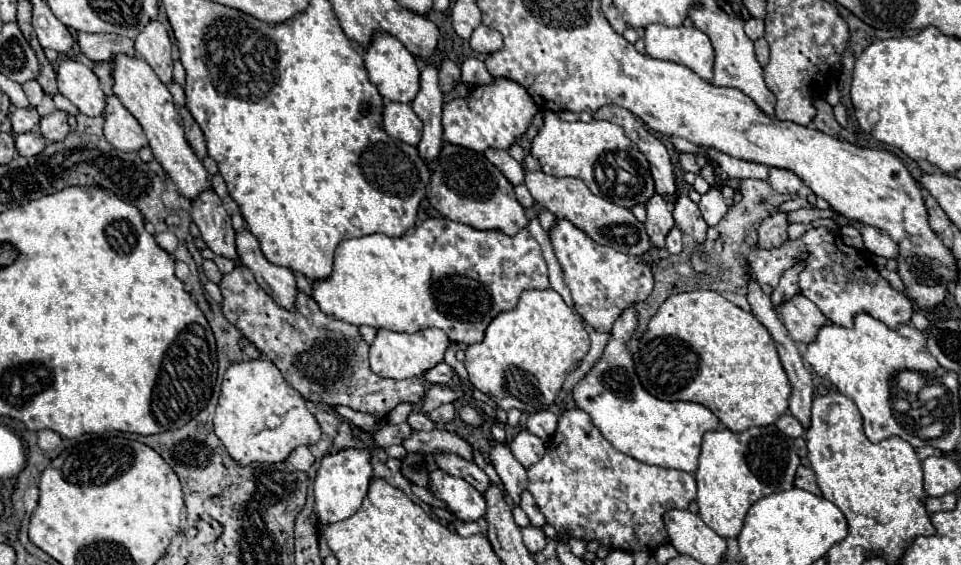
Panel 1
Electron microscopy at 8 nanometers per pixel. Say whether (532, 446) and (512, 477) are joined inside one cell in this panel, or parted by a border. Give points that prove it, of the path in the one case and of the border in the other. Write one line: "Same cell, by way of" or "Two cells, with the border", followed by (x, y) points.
Two cells, with the border (508, 444), (515, 459), (527, 469)

